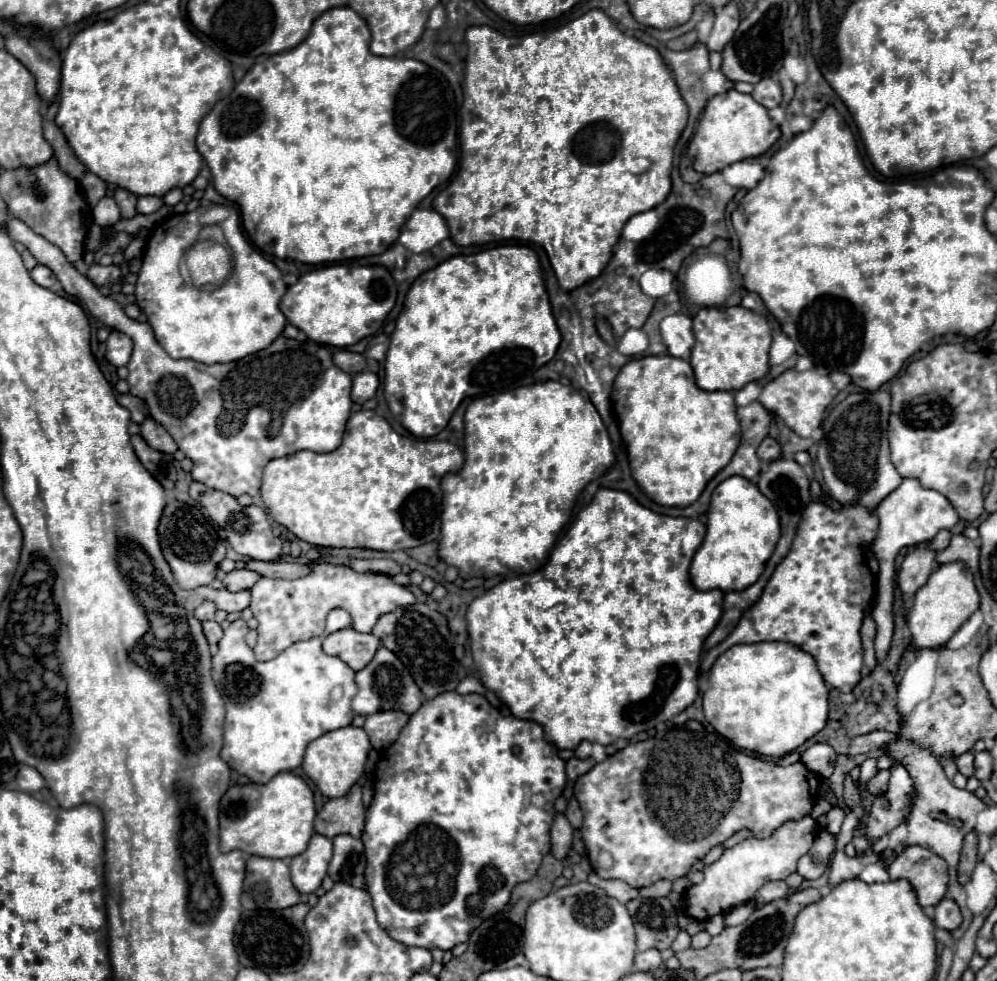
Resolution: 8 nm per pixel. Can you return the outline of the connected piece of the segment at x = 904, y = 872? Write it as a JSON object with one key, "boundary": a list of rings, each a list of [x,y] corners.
{"boundary":[[[906,847],[888,867],[890,879],[908,879],[918,893],[922,907],[938,905],[946,897],[948,867],[946,861],[924,847]]]}

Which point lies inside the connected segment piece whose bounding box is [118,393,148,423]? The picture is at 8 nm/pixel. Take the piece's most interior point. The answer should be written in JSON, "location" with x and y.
{"location":[137,407]}

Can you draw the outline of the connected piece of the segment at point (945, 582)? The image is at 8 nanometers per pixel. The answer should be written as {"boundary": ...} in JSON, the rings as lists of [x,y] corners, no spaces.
{"boundary":[[[946,563],[940,565],[924,587],[914,595],[912,609],[908,613],[908,627],[912,631],[912,645],[916,647],[944,647],[950,637],[962,627],[962,623],[980,607],[980,595],[974,585],[974,577],[966,563]]]}

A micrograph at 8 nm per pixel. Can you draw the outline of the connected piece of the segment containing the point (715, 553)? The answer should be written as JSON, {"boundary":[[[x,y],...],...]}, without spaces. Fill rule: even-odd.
{"boundary":[[[738,475],[722,481],[712,495],[708,509],[708,533],[698,547],[690,577],[696,589],[742,591],[758,581],[780,539],[780,521],[774,505],[758,491],[758,487]]]}

